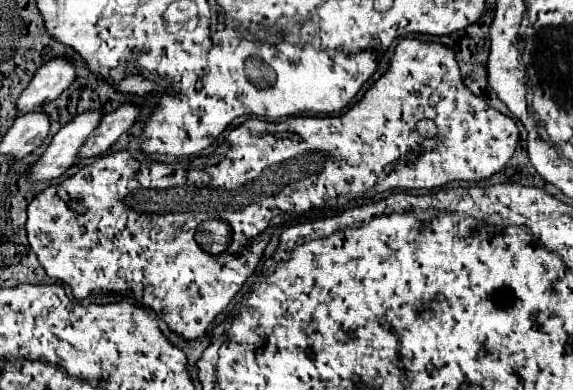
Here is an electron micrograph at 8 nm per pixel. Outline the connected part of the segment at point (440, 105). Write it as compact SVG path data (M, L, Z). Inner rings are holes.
M404 38L390 62L388 72L362 96L362 100L358 104L354 104L352 110L340 114L340 116L322 116L322 118L310 118L310 116L302 116L302 118L292 118L292 124L282 124L282 122L266 122L260 118L248 118L244 124L240 124L236 130L230 132L224 148L222 148L222 156L218 156L218 152L210 154L210 156L198 156L198 158L188 158L188 160L180 160L174 164L166 164L166 162L140 162L134 160L128 152L112 152L106 154L98 160L94 160L94 164L80 168L74 176L66 178L62 184L54 184L48 186L44 192L40 192L30 204L28 204L28 222L26 222L26 232L28 232L28 242L30 248L36 252L42 268L46 270L46 274L50 278L56 278L64 284L70 286L74 298L86 298L92 294L122 294L128 296L136 302L140 302L142 306L154 310L172 332L180 334L186 340L194 340L204 336L204 332L210 328L212 320L228 306L228 302L234 298L234 294L242 288L242 284L246 282L246 278L254 272L254 268L258 266L262 252L266 248L266 244L270 242L272 230L274 228L282 228L286 224L286 214L292 216L302 216L306 212L312 212L316 208L320 210L338 210L342 206L348 204L350 198L362 198L362 196L376 196L382 194L384 190L432 190L438 188L442 184L454 182L454 180L464 180L464 182L480 182L484 178L490 178L492 174L496 174L514 154L518 144L518 128L514 124L512 118L496 112L494 108L490 108L482 98L476 98L464 84L460 78L460 70L456 66L456 58L452 54L452 50L448 46L440 46L440 44L430 44L430 42L420 42L416 38ZM422 118L430 118L436 124L436 138L422 138L416 132L416 124ZM218 218L226 224L232 226L232 242L228 246L226 252L212 256L208 252L204 252L196 240L194 240L194 232L196 226L204 220L212 220Z

